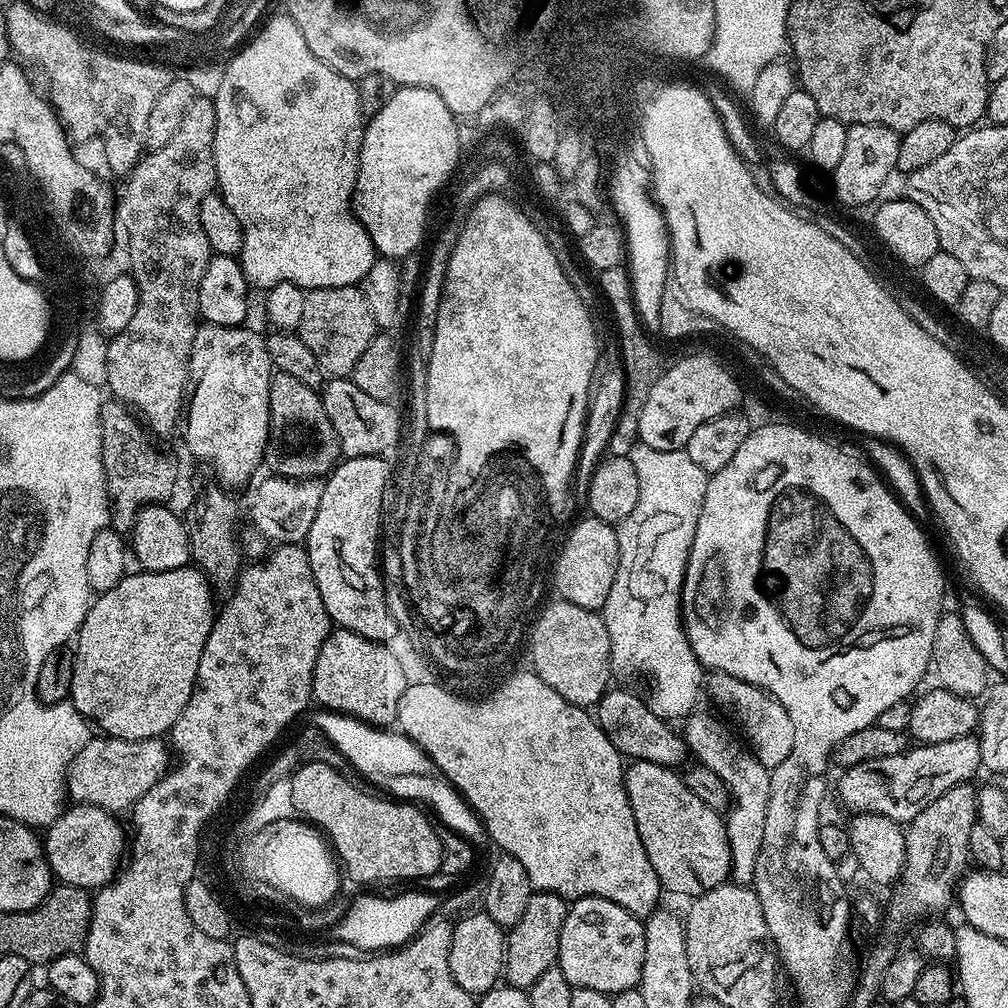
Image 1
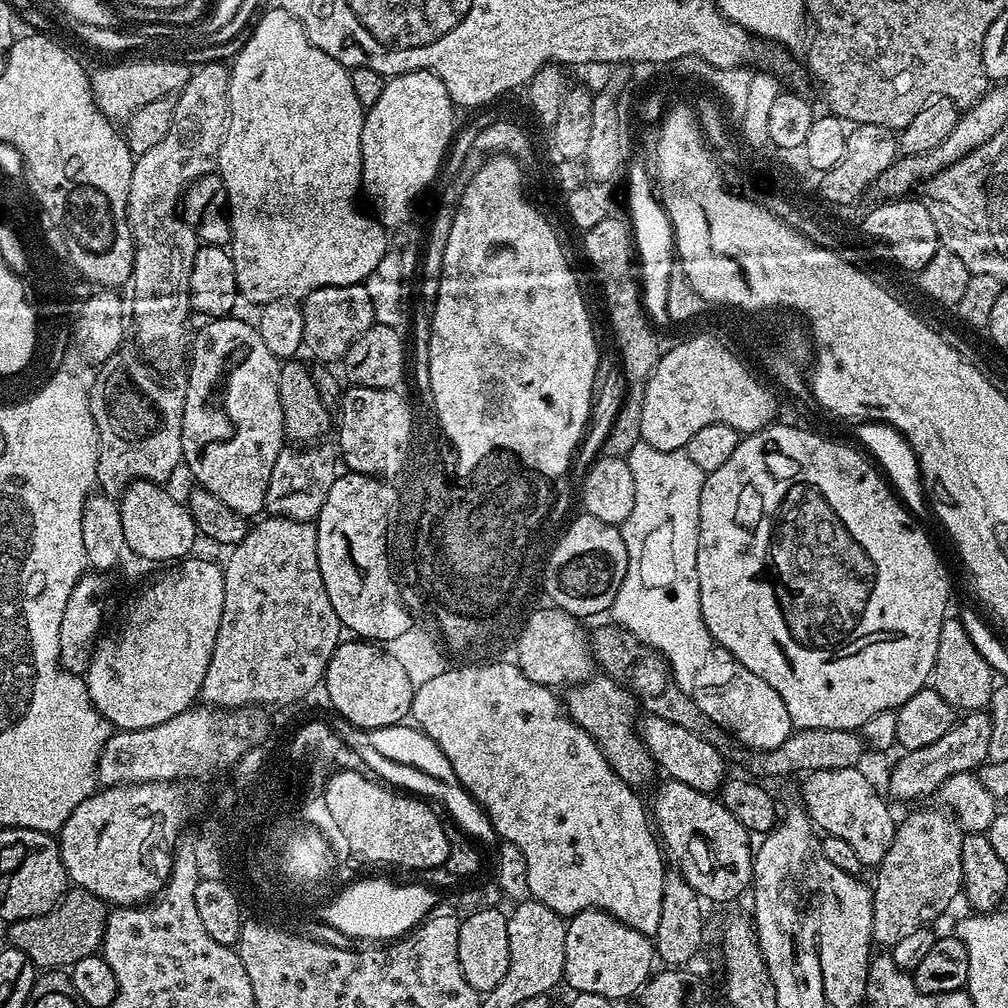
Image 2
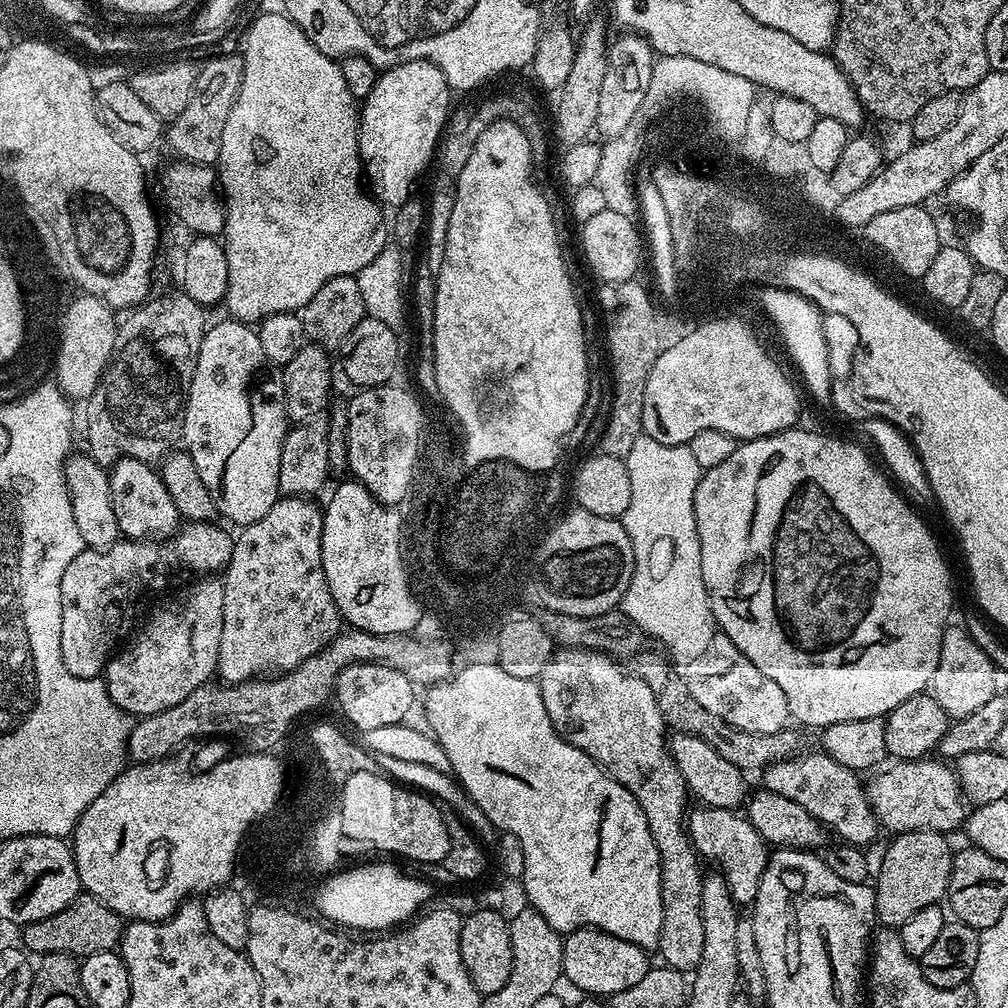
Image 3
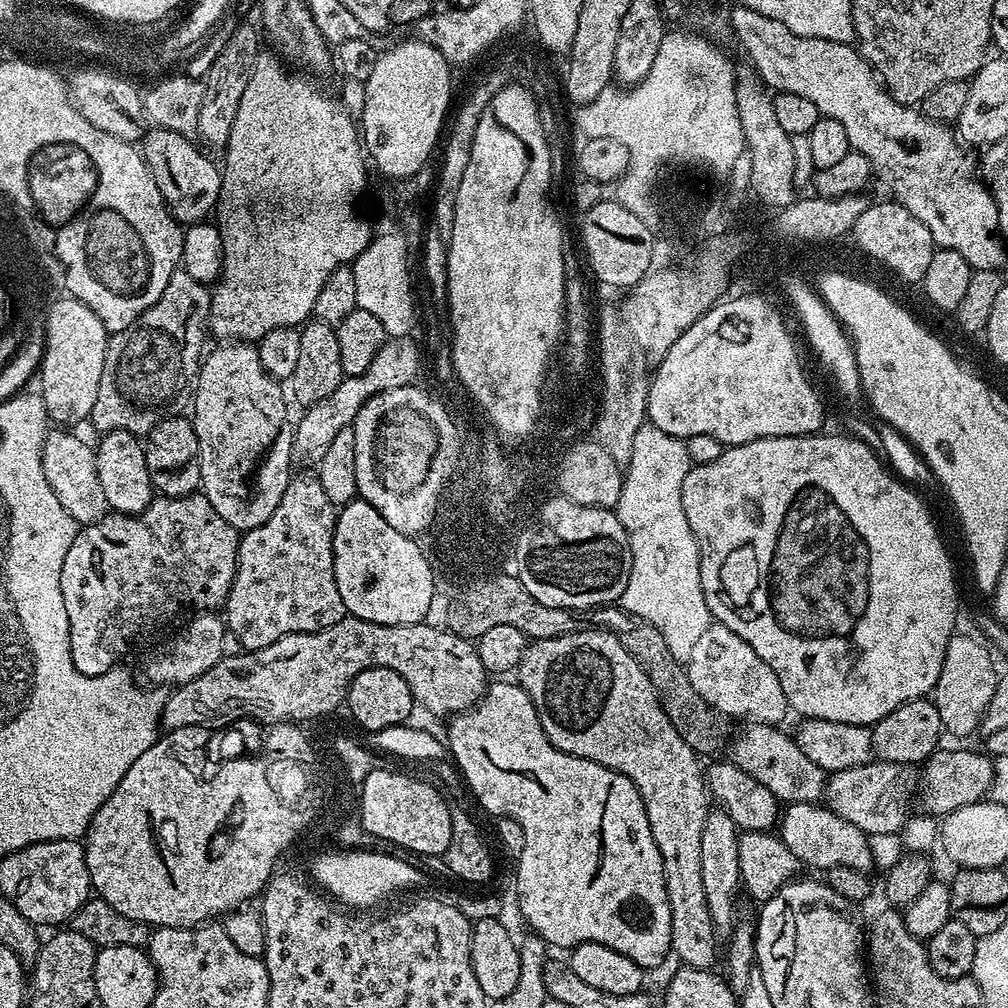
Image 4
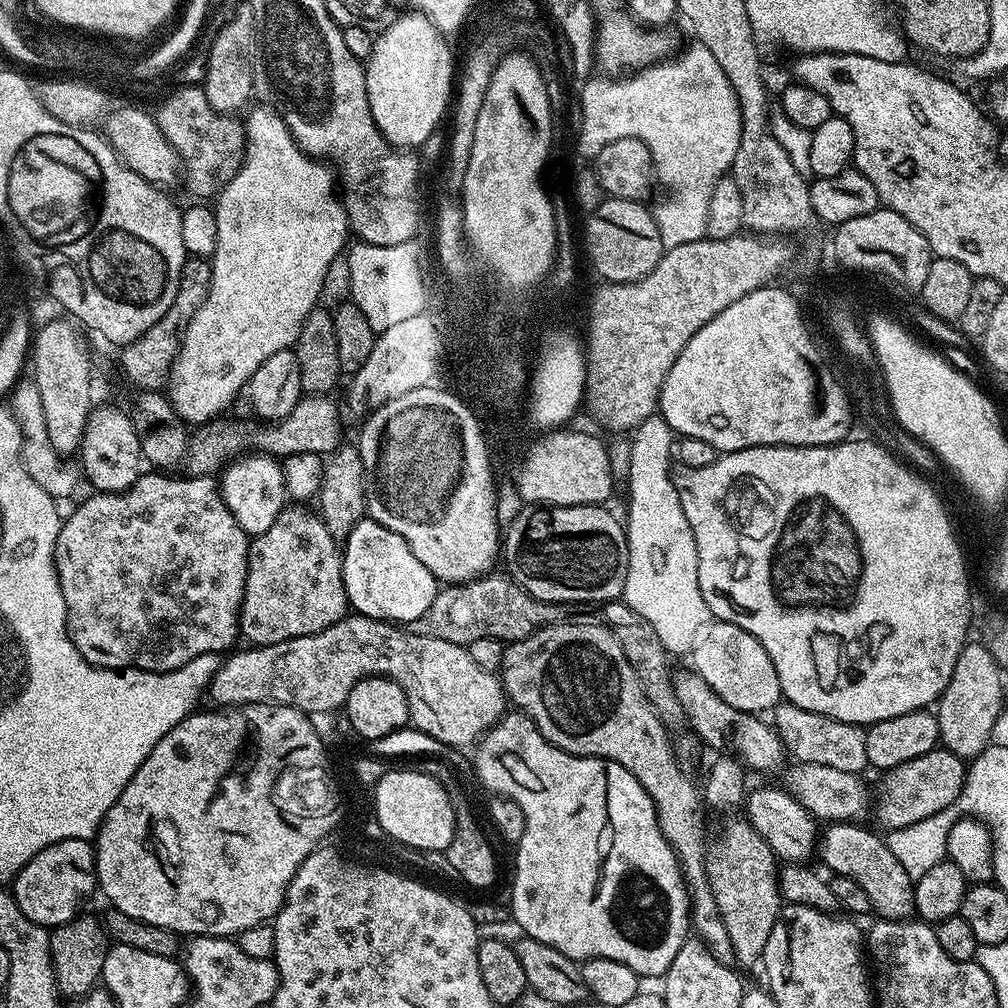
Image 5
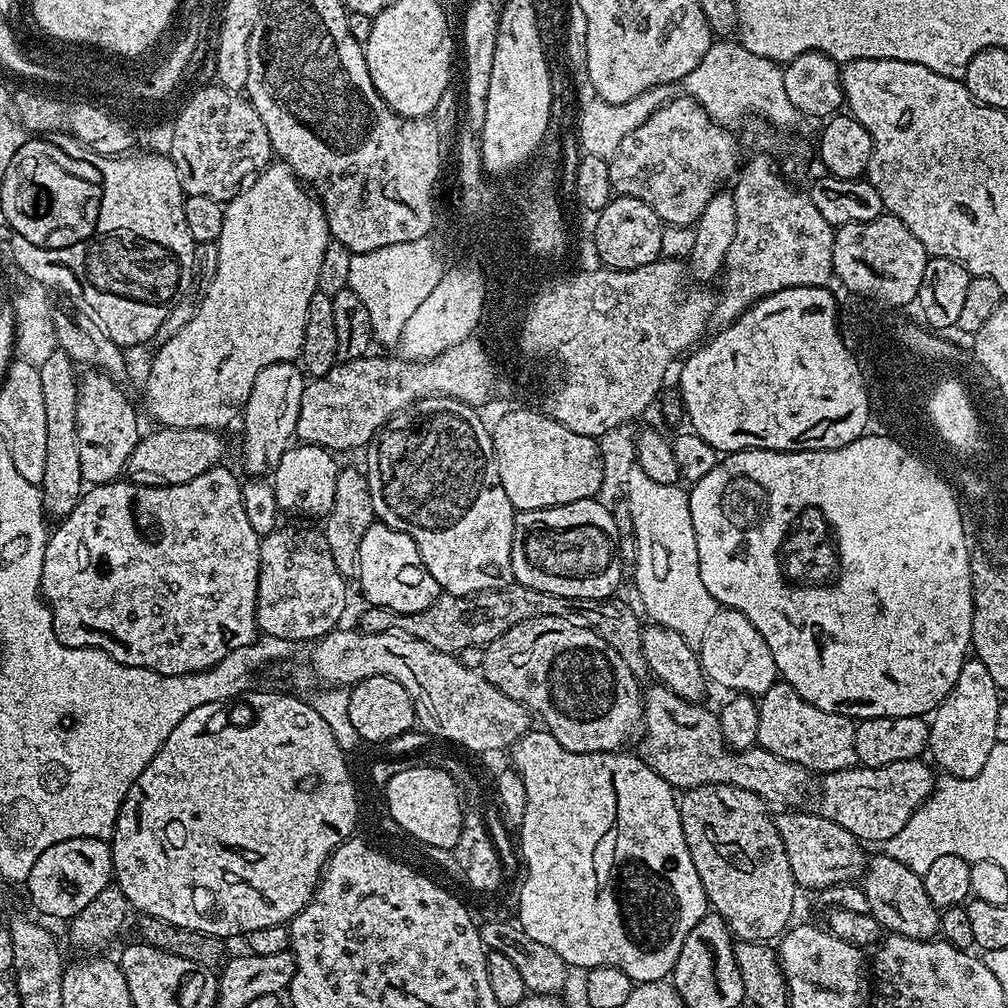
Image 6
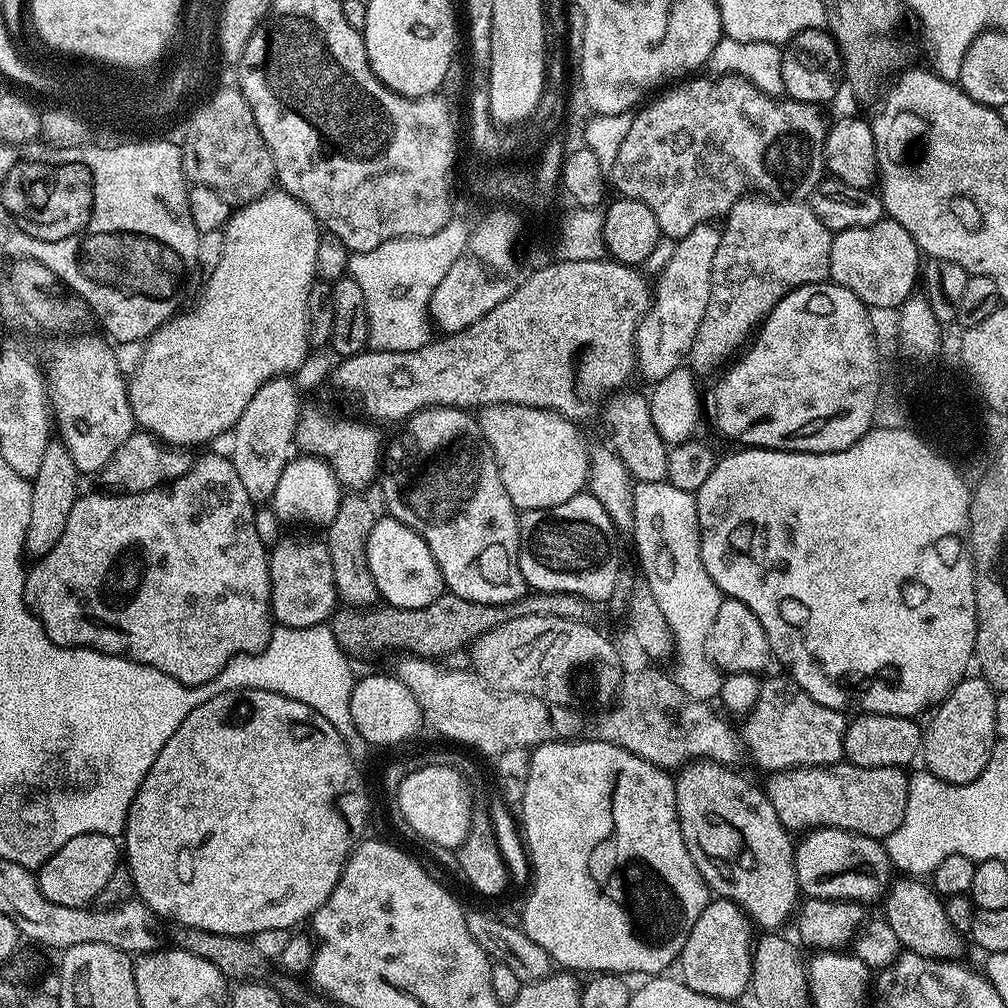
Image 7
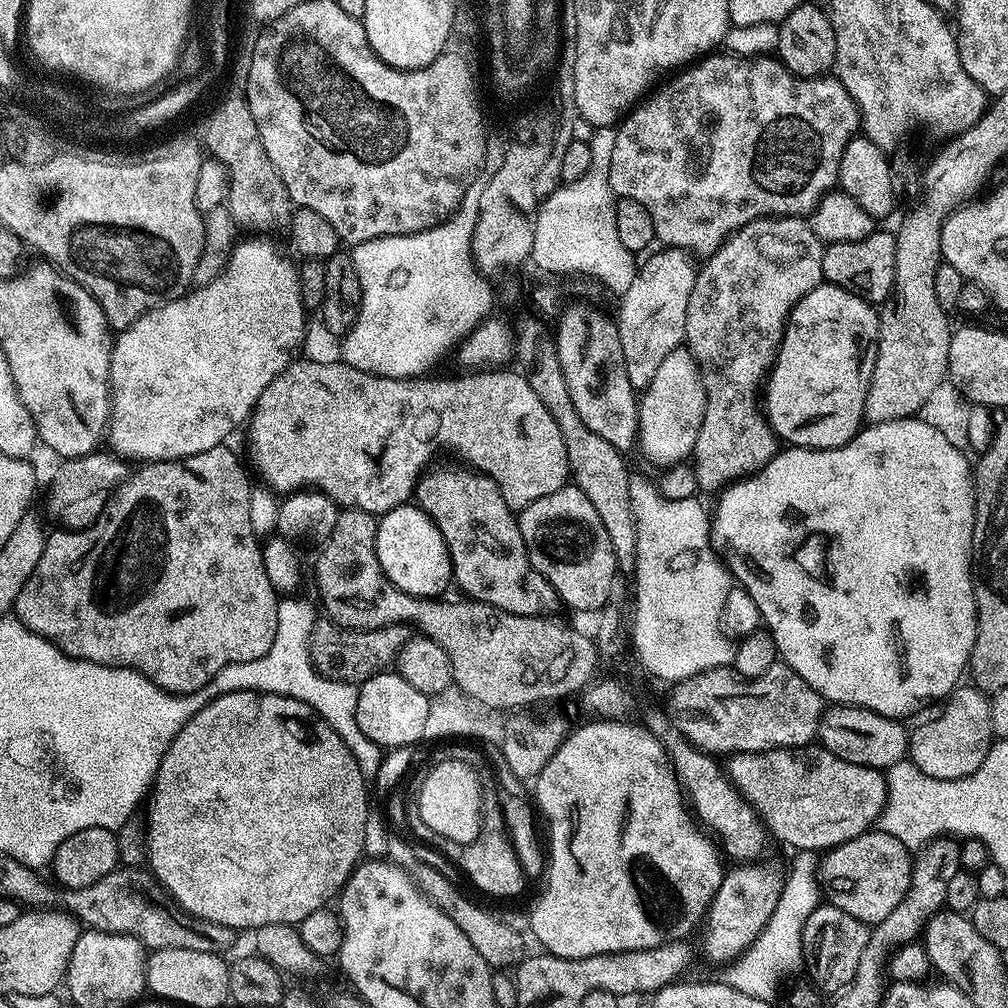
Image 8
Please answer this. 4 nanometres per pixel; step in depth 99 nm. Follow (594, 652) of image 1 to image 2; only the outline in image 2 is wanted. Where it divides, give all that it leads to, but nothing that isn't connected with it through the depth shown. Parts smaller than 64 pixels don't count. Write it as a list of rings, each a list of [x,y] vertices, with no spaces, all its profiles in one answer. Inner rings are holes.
[[[558,607],[532,617],[520,642],[520,661],[517,662],[521,667],[520,672],[526,674],[530,682],[545,684],[556,690],[559,684],[572,686],[583,681],[593,671],[594,661],[590,655],[589,641],[576,624],[579,624],[577,617]]]

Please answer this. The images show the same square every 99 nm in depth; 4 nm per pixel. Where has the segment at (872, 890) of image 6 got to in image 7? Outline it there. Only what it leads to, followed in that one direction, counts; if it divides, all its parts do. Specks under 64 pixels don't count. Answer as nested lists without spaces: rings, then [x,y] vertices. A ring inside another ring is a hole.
[[[896,879],[891,881],[890,887],[883,897],[882,905],[884,904],[884,912],[882,912],[882,916],[883,919],[888,921],[890,930],[894,930],[894,934],[898,934],[898,942],[901,949],[913,952],[919,956],[925,956],[926,958],[934,958],[935,960],[959,961],[961,959],[959,956],[964,952],[965,937],[957,932],[955,925],[947,918],[943,899],[937,896],[935,891],[923,879]]]

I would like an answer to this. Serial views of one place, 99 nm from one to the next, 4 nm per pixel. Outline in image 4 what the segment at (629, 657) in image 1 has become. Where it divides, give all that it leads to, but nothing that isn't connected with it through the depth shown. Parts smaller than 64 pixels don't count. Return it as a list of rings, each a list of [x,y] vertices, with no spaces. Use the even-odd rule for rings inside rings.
[[[645,422],[634,437],[633,453],[623,473],[624,485],[614,509],[628,535],[632,555],[630,578],[622,597],[623,611],[654,626],[654,630],[666,638],[670,654],[681,662],[687,661],[694,642],[705,633],[710,623],[706,598],[702,594],[698,542],[690,530],[690,522],[686,522],[686,510],[682,510],[682,482],[686,482],[686,474],[692,466],[681,437],[666,434],[666,430],[658,430],[658,426]]]

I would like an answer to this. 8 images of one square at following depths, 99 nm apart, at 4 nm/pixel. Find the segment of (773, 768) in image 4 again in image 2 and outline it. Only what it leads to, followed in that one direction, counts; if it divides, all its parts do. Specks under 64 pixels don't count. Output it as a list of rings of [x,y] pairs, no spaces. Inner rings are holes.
[[[859,767],[842,770],[818,770],[808,772],[803,777],[800,792],[804,795],[802,807],[821,833],[843,838],[854,849],[854,854],[863,867],[877,866],[892,844],[898,825],[897,817],[892,817],[888,804],[876,793],[876,788],[860,773]]]

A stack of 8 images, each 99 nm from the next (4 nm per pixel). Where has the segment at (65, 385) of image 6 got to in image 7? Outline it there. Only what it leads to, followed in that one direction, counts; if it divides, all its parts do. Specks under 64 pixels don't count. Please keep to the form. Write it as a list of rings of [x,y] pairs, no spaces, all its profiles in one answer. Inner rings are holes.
[[[49,439],[46,454],[42,454],[42,466],[38,466],[38,474],[31,477],[32,497],[30,498],[30,526],[26,530],[24,551],[32,558],[45,556],[62,538],[62,530],[66,530],[66,521],[70,519],[70,510],[74,510],[74,502],[78,498],[76,492],[78,473],[74,466],[74,458],[61,444],[59,439]]]

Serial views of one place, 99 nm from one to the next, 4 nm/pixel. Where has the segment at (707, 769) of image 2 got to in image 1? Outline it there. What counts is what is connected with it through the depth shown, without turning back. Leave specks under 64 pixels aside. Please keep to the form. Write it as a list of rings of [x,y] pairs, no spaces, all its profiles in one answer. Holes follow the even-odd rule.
[[[609,687],[599,704],[595,705],[594,715],[600,729],[610,738],[610,742],[621,754],[621,757],[632,760],[645,760],[675,769],[686,757],[683,735],[679,731],[671,732],[669,721],[660,720],[658,714],[648,709],[647,703],[624,688]]]

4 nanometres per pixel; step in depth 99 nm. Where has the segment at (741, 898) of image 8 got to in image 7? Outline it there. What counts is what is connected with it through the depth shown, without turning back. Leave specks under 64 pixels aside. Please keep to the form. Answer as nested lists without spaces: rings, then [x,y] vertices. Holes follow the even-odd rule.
[[[723,898],[709,899],[706,910],[698,914],[698,922],[694,922],[694,930],[690,930],[686,946],[680,952],[679,979],[698,994],[739,1001],[739,996],[749,991],[751,982],[754,947],[752,928],[753,921],[741,905]]]

